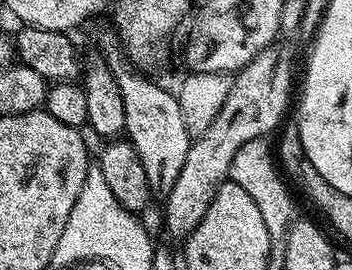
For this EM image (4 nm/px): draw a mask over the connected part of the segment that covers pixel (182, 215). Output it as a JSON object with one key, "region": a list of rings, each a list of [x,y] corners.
{"region":[[[272,47],[261,51],[245,68],[234,74],[229,99],[225,99],[225,107],[221,107],[217,119],[213,119],[213,124],[209,126],[209,131],[192,140],[189,155],[185,155],[185,167],[181,167],[181,175],[177,175],[177,183],[173,183],[173,191],[165,199],[167,214],[163,217],[163,225],[169,236],[186,239],[195,230],[197,223],[205,219],[205,211],[209,211],[209,203],[213,203],[220,185],[230,178],[233,155],[237,155],[237,151],[245,147],[249,139],[267,137],[284,124],[283,112],[286,111],[287,100],[291,97],[291,57],[287,53],[278,53],[277,50],[278,48]]]}

